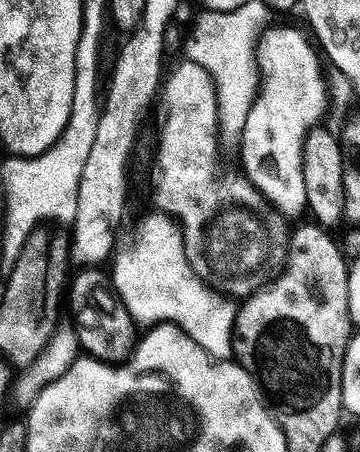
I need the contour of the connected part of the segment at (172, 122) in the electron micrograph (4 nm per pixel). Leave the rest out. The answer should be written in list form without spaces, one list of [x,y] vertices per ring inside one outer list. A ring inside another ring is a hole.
[[[182,61],[170,71],[168,68],[159,92],[159,103],[165,106],[165,120],[157,135],[157,156],[153,159],[153,172],[149,175],[149,191],[157,206],[154,208],[179,224],[187,261],[195,265],[195,273],[217,283],[217,287],[225,287],[225,291],[237,291],[237,295],[241,295],[241,291],[256,294],[284,272],[289,250],[286,220],[259,193],[259,189],[255,189],[244,171],[236,166],[228,167],[221,160],[221,143],[217,140],[217,94],[213,78],[203,65]]]

